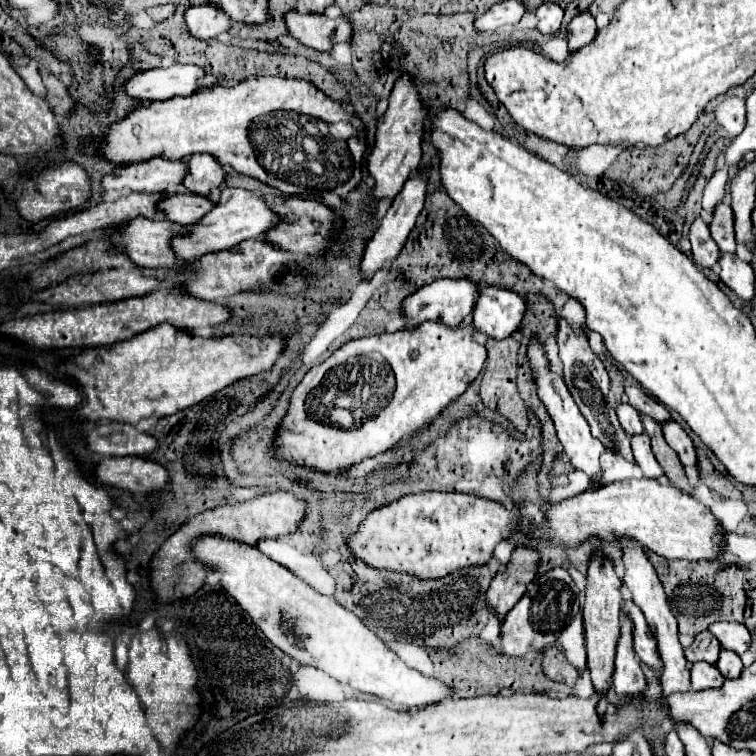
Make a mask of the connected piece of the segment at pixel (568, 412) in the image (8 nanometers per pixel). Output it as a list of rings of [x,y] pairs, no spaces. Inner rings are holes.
[[[536,334],[530,338],[526,356],[528,356],[532,380],[534,380],[536,390],[538,390],[538,398],[544,402],[544,406],[546,406],[546,410],[548,410],[548,414],[550,414],[554,426],[556,426],[556,434],[558,434],[558,440],[560,440],[562,446],[564,446],[564,454],[570,458],[570,462],[572,462],[572,466],[574,466],[576,470],[586,472],[586,474],[592,478],[592,482],[598,484],[598,482],[596,482],[596,476],[598,476],[598,472],[600,472],[600,462],[598,462],[598,458],[600,458],[600,454],[604,452],[604,444],[600,444],[600,440],[590,434],[590,426],[588,426],[586,418],[580,414],[576,402],[572,400],[572,396],[570,396],[570,392],[568,392],[568,388],[566,388],[566,384],[564,384],[564,378],[562,378],[560,374],[556,374],[556,372],[550,370],[550,362],[548,362],[548,358],[546,358],[546,350],[544,350],[542,342],[536,338]]]

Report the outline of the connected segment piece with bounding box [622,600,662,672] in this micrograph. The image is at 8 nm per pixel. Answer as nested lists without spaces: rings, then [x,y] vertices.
[[[632,600],[624,602],[622,612],[628,614],[628,618],[632,618],[632,624],[634,624],[634,632],[632,632],[632,636],[634,636],[634,652],[654,672],[660,672],[662,662],[660,662],[660,656],[658,656],[658,650],[656,650],[656,640],[654,640],[648,624],[644,620],[644,614],[640,614],[640,608],[636,608]]]

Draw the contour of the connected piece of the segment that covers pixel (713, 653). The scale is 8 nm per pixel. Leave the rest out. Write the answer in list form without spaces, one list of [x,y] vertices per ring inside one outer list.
[[[700,632],[694,638],[692,646],[684,650],[686,660],[692,662],[692,664],[700,662],[700,660],[714,664],[718,660],[718,652],[720,652],[720,642],[712,634],[708,634],[708,632]]]

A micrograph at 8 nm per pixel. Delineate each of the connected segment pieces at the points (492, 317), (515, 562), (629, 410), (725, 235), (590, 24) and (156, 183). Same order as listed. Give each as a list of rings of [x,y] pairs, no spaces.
[[[482,286],[476,310],[472,310],[472,326],[488,338],[508,338],[520,326],[524,308],[526,304],[516,292]]]
[[[516,548],[506,572],[498,572],[486,592],[486,608],[504,620],[504,614],[524,596],[526,586],[534,580],[540,556],[528,548]]]
[[[620,404],[620,406],[616,408],[616,414],[618,414],[618,420],[620,420],[622,428],[624,428],[630,436],[644,432],[642,420],[640,420],[640,412],[638,412],[634,406],[630,406],[630,404]]]
[[[722,204],[716,206],[716,214],[712,214],[712,222],[710,222],[710,234],[714,238],[714,242],[718,244],[718,248],[722,252],[736,252],[736,242],[734,242],[734,216],[732,216],[732,208]]]
[[[586,10],[576,14],[572,18],[572,22],[568,24],[568,46],[570,50],[578,50],[586,44],[590,44],[594,40],[596,34],[596,24],[592,14],[588,14]]]
[[[152,158],[148,162],[136,162],[128,166],[116,168],[116,172],[102,178],[100,186],[108,190],[132,190],[132,192],[176,192],[186,174],[186,166],[182,160],[164,160]]]

